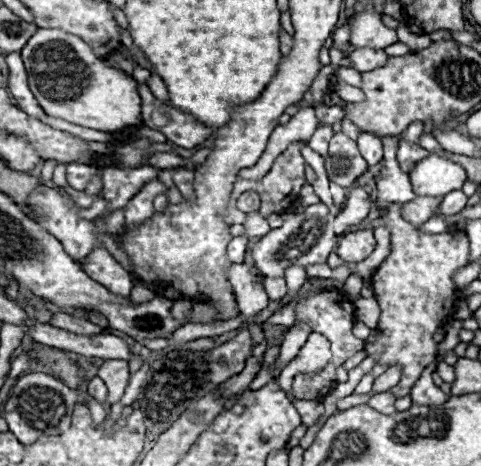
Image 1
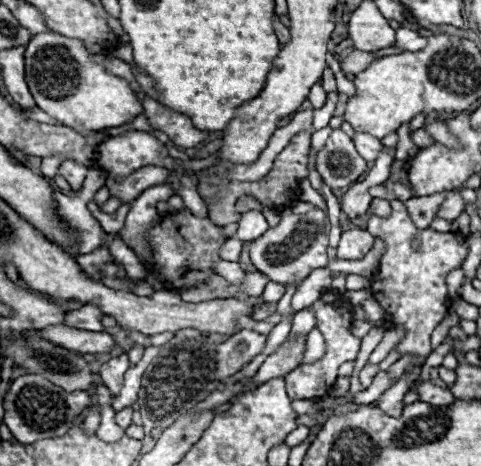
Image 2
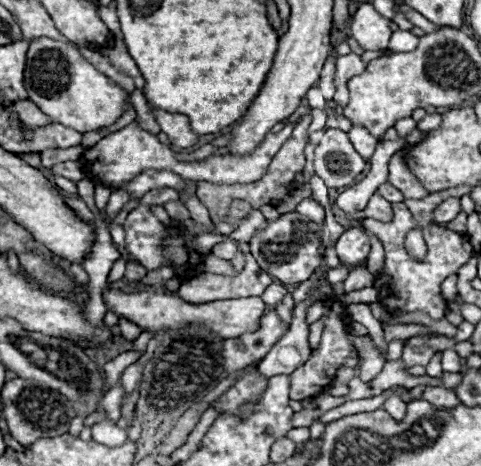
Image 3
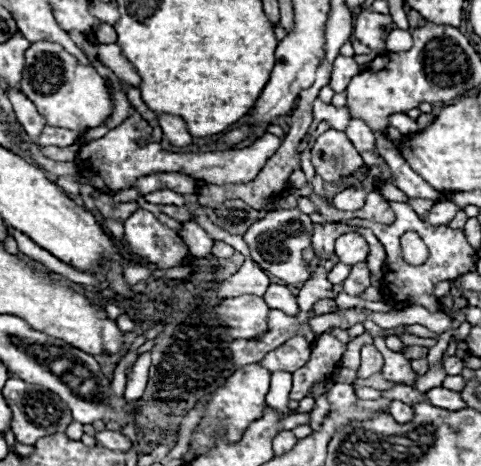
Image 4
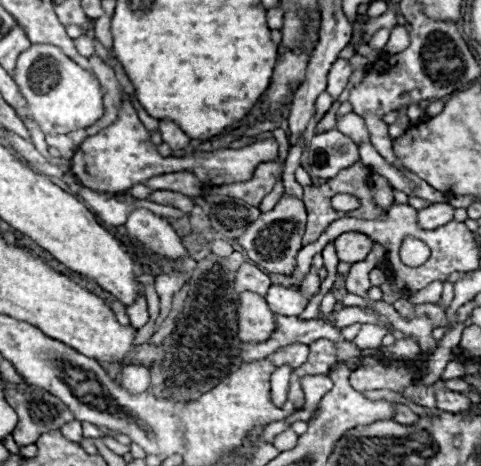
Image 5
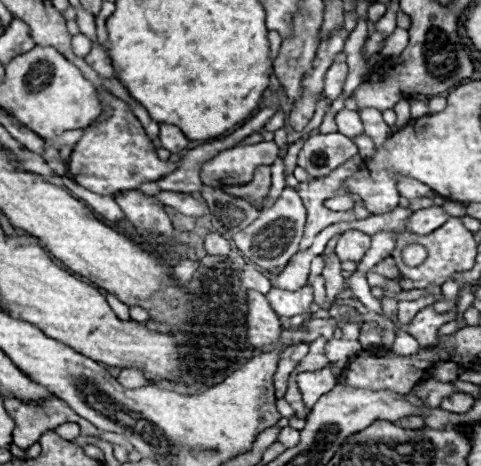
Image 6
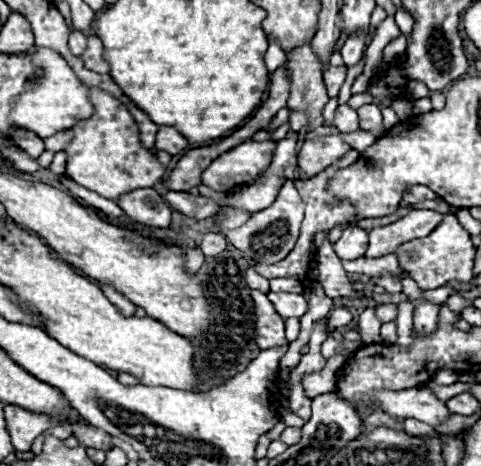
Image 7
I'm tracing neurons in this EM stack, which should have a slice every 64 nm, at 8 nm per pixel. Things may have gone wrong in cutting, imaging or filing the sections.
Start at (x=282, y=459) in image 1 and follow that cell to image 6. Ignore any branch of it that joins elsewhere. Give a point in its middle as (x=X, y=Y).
(x=290, y=438)

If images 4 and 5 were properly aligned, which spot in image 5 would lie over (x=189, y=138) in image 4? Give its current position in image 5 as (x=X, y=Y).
(x=189, y=138)

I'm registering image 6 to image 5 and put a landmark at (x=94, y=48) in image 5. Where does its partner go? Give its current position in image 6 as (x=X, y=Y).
(x=94, y=48)

